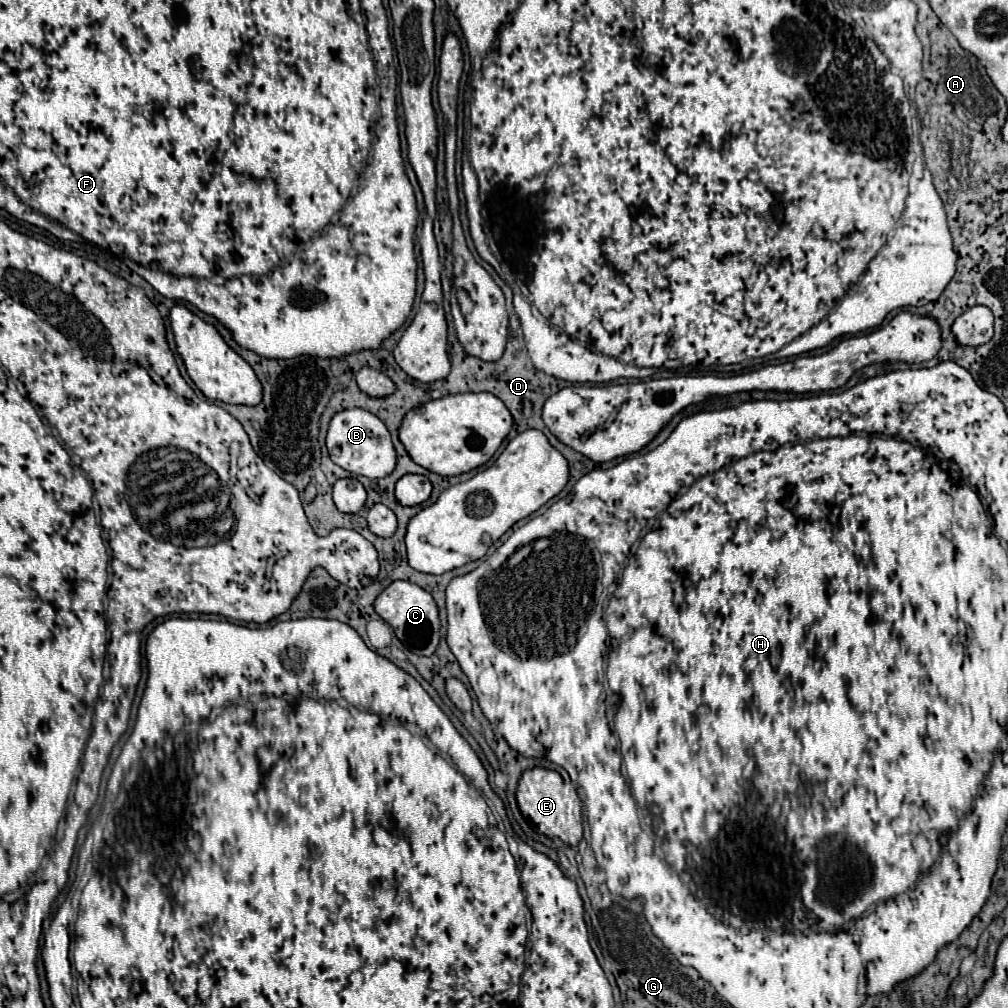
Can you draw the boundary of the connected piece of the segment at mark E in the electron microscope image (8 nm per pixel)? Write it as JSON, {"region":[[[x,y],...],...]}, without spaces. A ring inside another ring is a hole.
{"region":[[[543,767],[527,769],[519,779],[517,803],[525,819],[529,819],[535,829],[547,837],[559,837],[563,843],[577,847],[583,835],[583,819],[581,819],[581,801],[573,785],[567,785],[557,771],[549,771]]]}

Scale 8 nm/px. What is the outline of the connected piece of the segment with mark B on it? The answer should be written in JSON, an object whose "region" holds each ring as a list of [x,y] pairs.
{"region":[[[345,409],[331,419],[327,431],[327,449],[333,463],[369,479],[387,477],[389,473],[393,473],[397,463],[397,451],[385,423],[365,409]]]}

